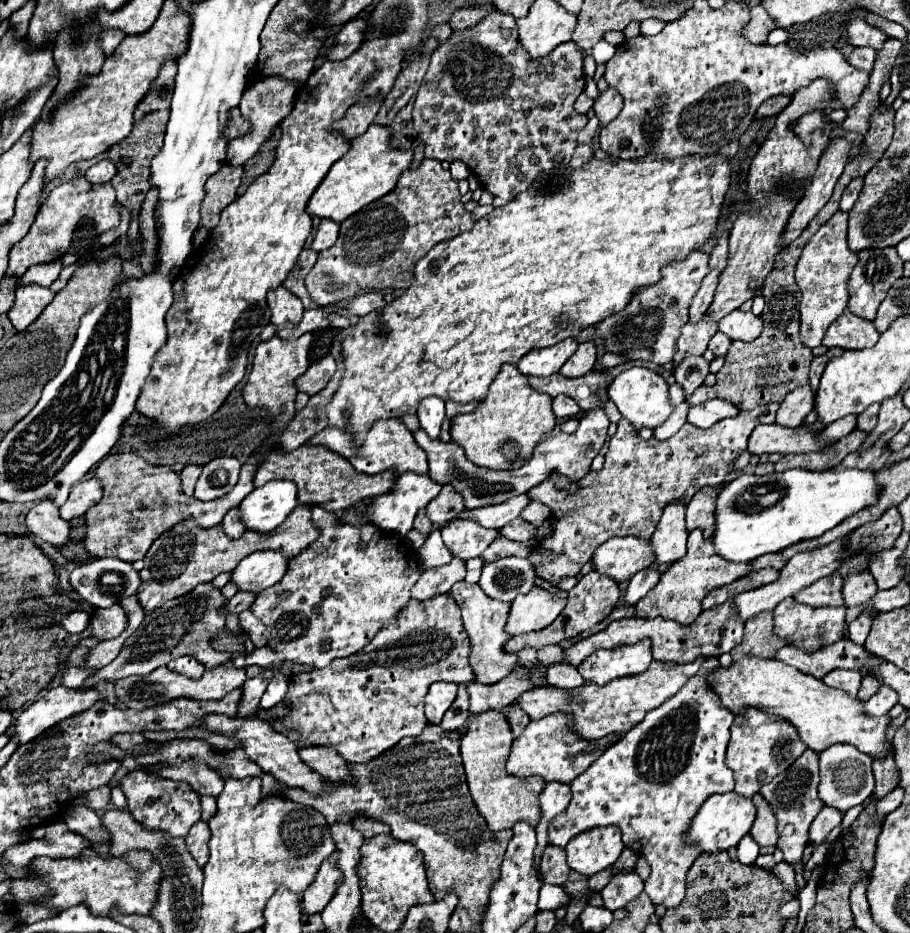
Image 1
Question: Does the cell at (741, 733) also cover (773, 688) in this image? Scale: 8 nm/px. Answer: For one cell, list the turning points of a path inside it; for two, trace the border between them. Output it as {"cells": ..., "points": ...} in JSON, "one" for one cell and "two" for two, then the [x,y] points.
{"cells":"two","points":[[735,715],[741,714],[744,708],[756,707],[761,708],[764,712],[768,712],[768,714],[781,716],[797,728],[802,742]]}

